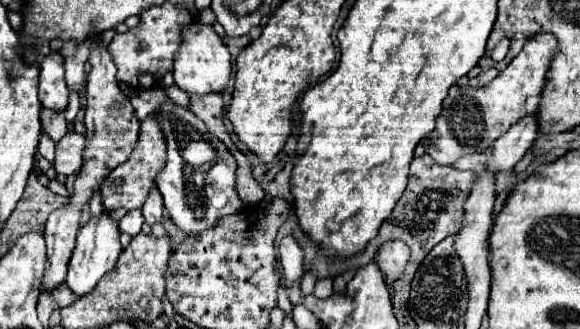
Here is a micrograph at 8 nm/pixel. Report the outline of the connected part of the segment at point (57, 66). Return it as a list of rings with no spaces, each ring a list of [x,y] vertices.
[[[51,52],[41,62],[39,74],[39,100],[43,108],[65,110],[69,104],[69,90],[63,78],[63,56]]]

